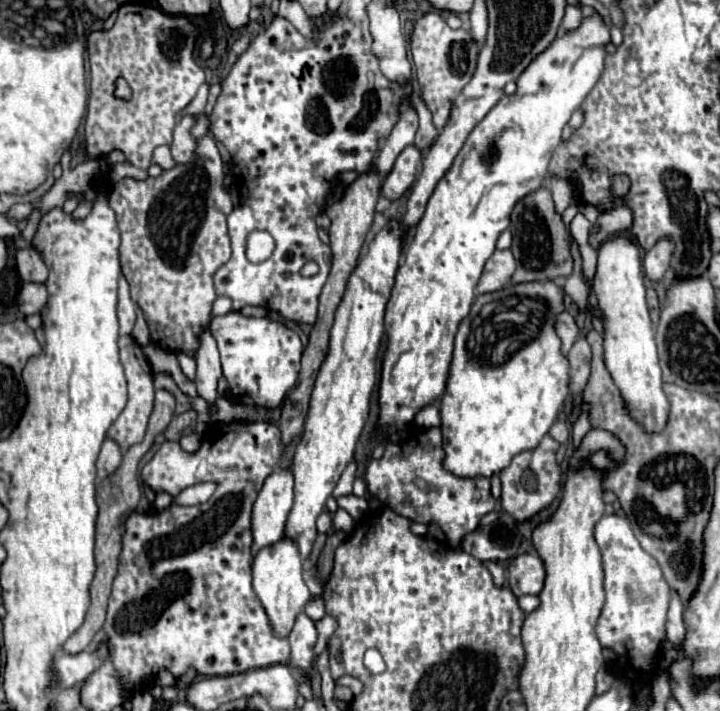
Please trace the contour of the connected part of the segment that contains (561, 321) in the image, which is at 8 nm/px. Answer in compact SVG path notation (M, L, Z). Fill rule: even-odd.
M561 312L555 320L555 330L557 330L557 336L561 338L561 352L563 356L567 356L575 338L579 338L579 330L577 330L573 316L569 312Z

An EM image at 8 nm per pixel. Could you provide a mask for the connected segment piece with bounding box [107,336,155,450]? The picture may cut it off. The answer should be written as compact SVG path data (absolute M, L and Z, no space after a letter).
M121 336L119 338L119 350L121 350L121 362L125 368L125 378L129 384L129 402L125 406L125 410L119 414L119 418L115 420L115 424L111 424L111 428L107 430L107 438L115 440L119 444L121 450L127 450L129 446L137 444L143 440L145 436L145 428L147 428L147 420L153 412L153 402L155 402L155 388L153 388L153 370L143 354L143 348L131 338L131 336Z

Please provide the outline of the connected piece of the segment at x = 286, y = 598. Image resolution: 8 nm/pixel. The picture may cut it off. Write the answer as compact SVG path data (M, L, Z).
M283 538L279 544L263 548L255 556L255 560L253 560L253 590L267 612L273 634L279 638L287 638L295 624L297 614L305 608L305 602L311 596L303 582L301 556L299 556L299 550L293 540Z

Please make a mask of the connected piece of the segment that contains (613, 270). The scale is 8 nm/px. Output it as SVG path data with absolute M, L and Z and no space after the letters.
M613 238L597 252L597 274L593 290L599 300L603 318L603 358L615 386L619 388L629 416L647 432L661 432L669 416L669 400L663 392L661 366L657 358L655 336L649 308L645 302L645 284L641 268L641 248L627 238Z

